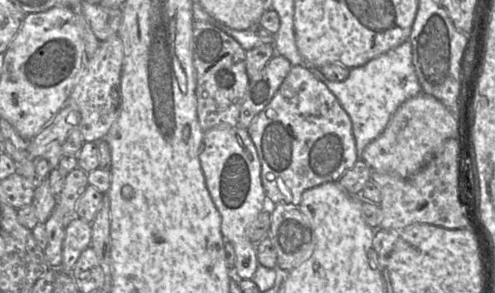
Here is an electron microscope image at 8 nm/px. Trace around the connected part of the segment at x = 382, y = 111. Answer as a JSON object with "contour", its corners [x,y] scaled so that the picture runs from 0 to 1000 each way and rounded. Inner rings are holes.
{"contour":[[[826,137],[731,225],[707,232],[705,259],[689,280],[663,273],[644,232],[626,229],[626,242],[679,328],[705,392],[723,543],[729,543],[737,502],[772,457],[798,375],[820,341],[855,314],[834,225]]]}

